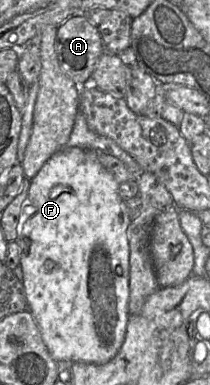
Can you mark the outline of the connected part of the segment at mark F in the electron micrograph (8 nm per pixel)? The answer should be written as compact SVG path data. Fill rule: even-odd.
M65 147L55 153L41 167L39 172L31 179L27 202L21 209L21 223L17 242L21 247L20 265L23 271L23 285L29 309L39 327L42 340L50 356L56 361L69 360L72 362L85 362L92 364L105 364L112 360L125 339L126 327L129 318L129 239L128 227L130 225L126 200L119 193L119 183L113 175L99 162L94 150L80 147Z

